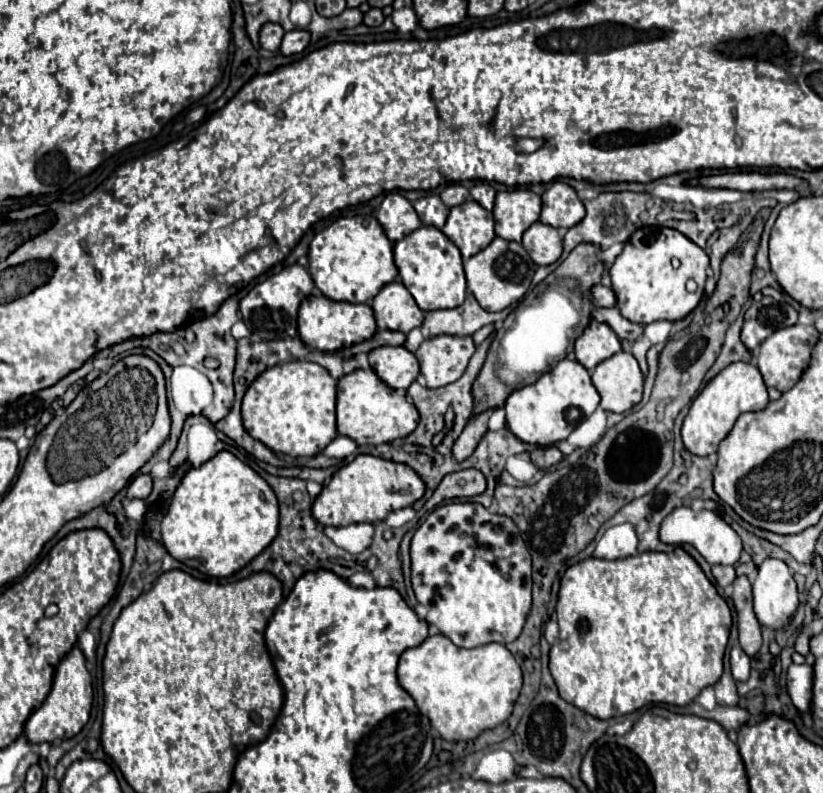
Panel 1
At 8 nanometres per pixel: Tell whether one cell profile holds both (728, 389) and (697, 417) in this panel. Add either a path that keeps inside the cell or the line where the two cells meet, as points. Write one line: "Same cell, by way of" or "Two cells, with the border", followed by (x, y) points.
Same cell, by way of (708, 395)

